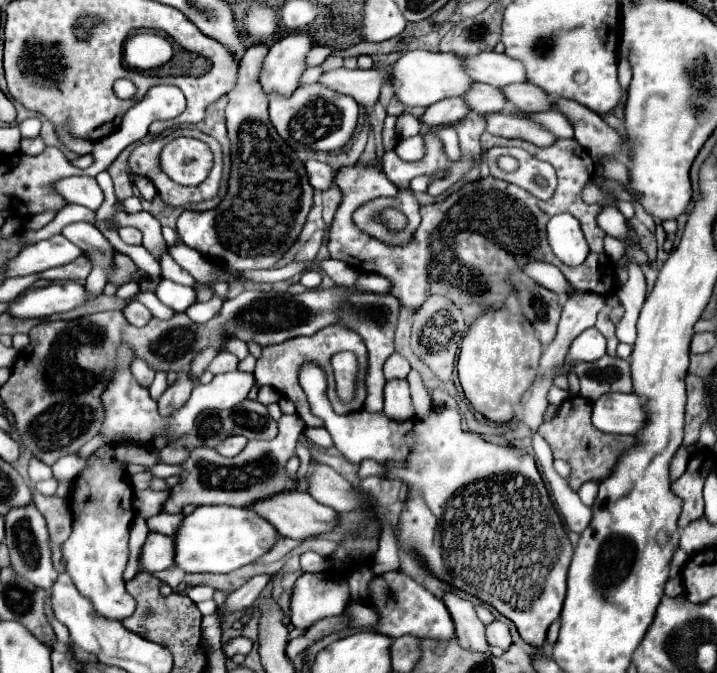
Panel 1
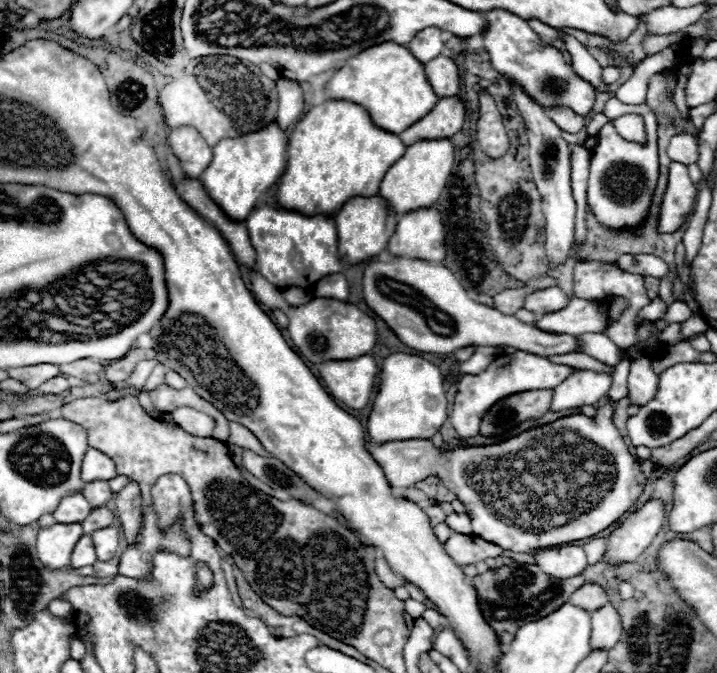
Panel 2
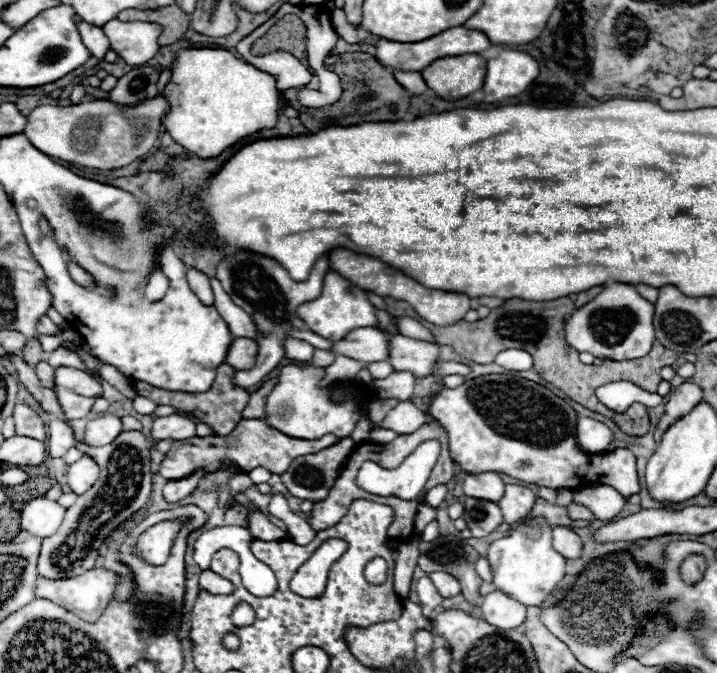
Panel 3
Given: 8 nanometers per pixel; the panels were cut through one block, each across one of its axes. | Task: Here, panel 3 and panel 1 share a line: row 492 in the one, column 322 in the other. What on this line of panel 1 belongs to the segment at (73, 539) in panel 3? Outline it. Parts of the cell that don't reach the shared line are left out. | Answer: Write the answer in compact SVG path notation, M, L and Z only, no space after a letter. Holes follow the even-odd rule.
M318 82L298 86L290 98L276 96L276 92L270 94L270 122L290 146L300 144L312 150L338 150L352 138L358 124L358 114L360 106L352 100L352 96L332 92Z

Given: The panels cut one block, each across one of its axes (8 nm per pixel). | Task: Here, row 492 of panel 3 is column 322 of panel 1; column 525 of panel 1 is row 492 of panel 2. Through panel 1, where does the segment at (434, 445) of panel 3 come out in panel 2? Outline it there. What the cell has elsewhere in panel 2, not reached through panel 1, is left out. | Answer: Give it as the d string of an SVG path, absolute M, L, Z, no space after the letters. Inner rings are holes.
M608 402L598 408L596 418L588 418L584 414L564 416L550 424L528 428L504 442L494 442L488 446L438 448L432 444L432 440L404 440L384 444L366 442L366 448L384 470L392 488L400 490L428 476L438 476L444 486L454 492L466 506L466 512L472 518L474 534L488 538L488 542L496 542L504 550L526 552L590 538L628 512L628 508L642 494L644 482L650 480L646 478L646 468L650 468L650 462L634 462L623 437L614 426L612 416L614 406Z

